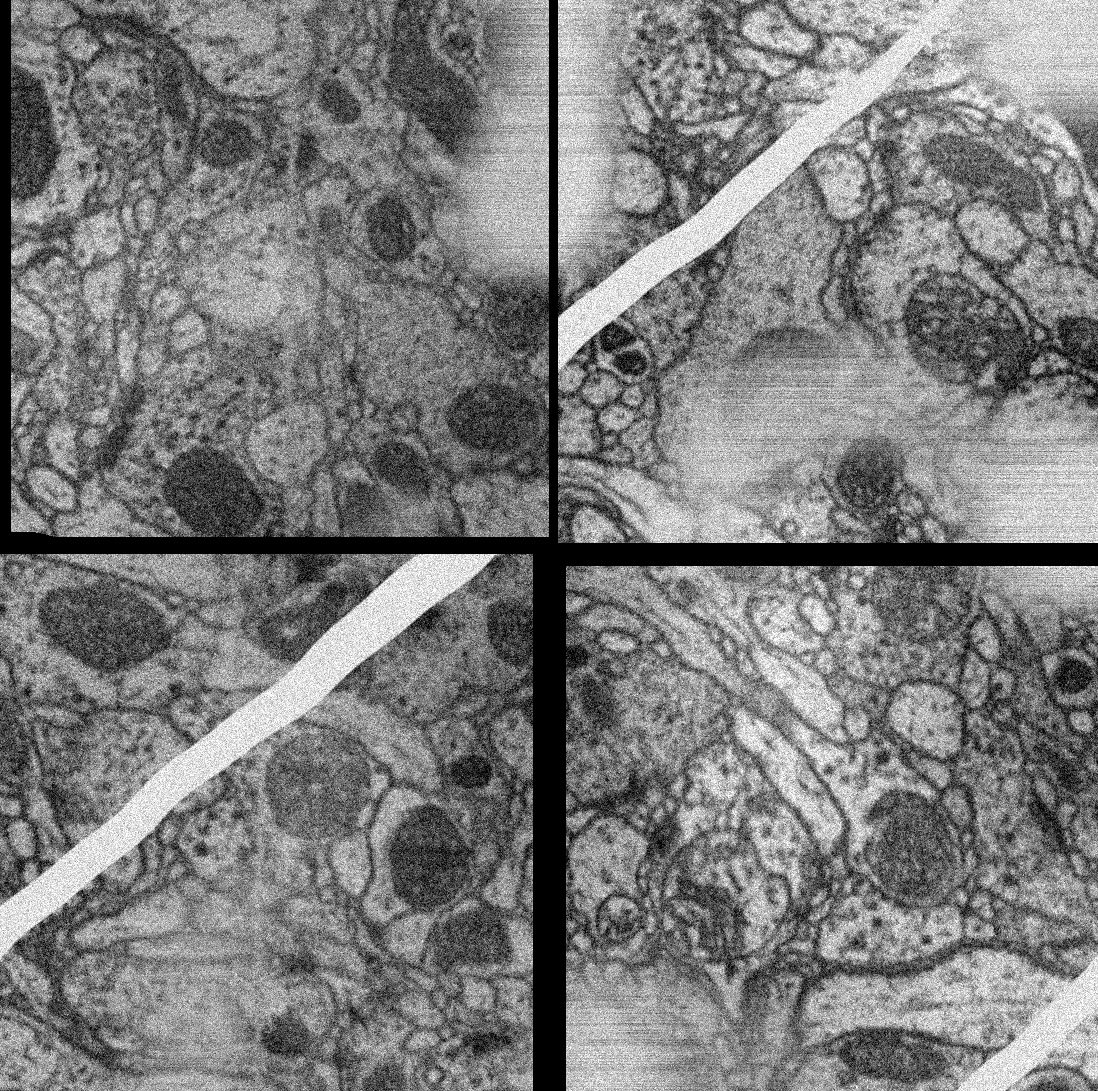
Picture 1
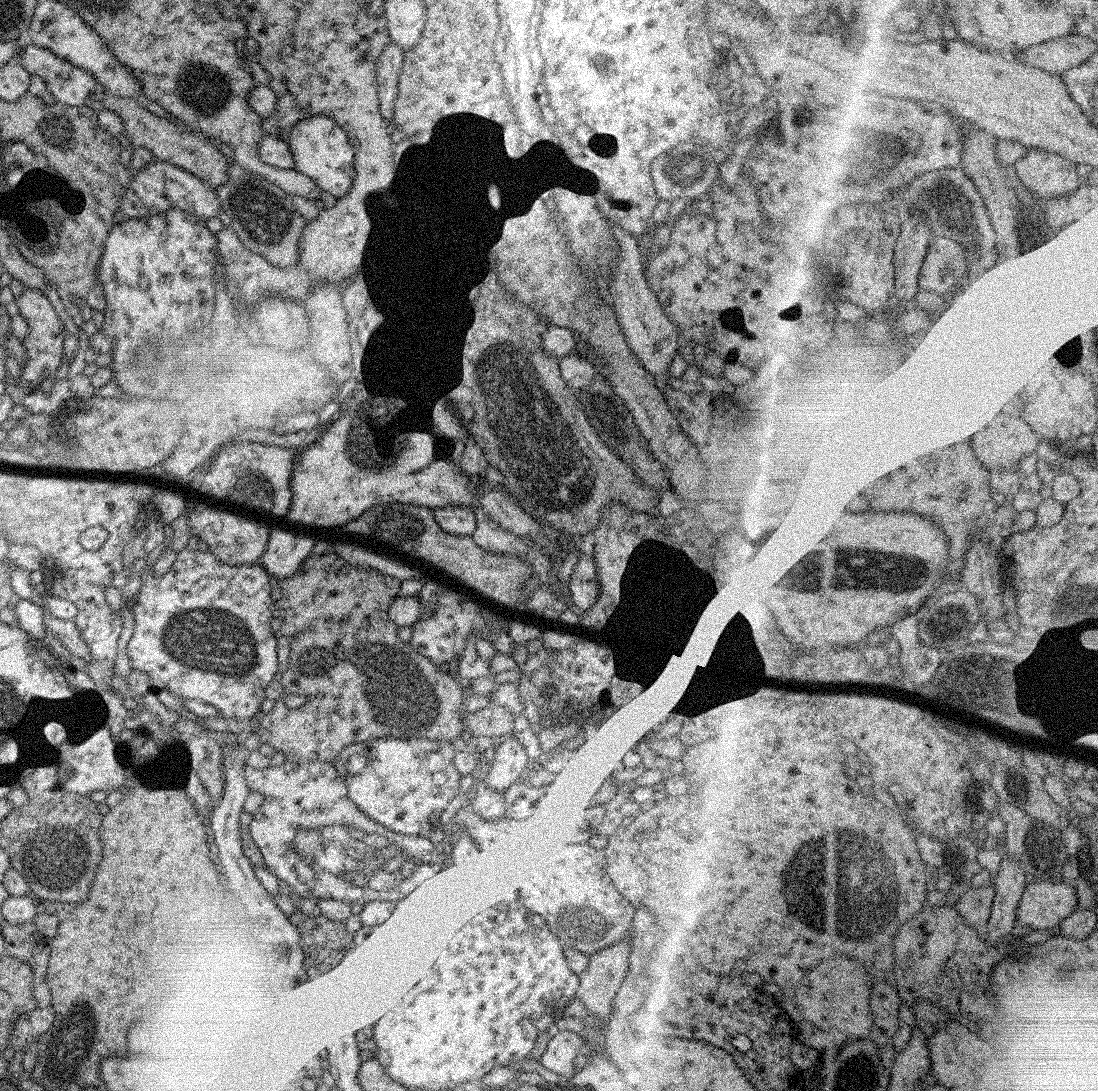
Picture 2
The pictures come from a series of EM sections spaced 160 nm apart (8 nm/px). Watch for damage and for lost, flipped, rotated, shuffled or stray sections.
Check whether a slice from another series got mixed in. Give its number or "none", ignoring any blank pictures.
none

